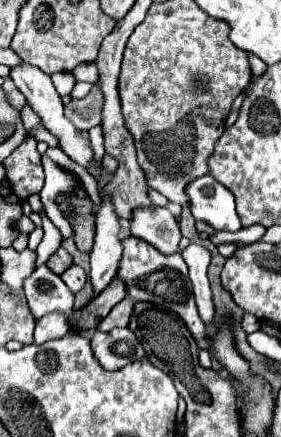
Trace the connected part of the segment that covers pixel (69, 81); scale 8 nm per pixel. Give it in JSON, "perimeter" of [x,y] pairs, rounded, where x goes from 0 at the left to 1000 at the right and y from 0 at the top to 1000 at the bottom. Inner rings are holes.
{"perimeter":[[[192,167],[181,172],[189,195],[196,197],[206,215],[224,222],[249,217],[260,199],[270,192],[267,178],[253,167]]]}

